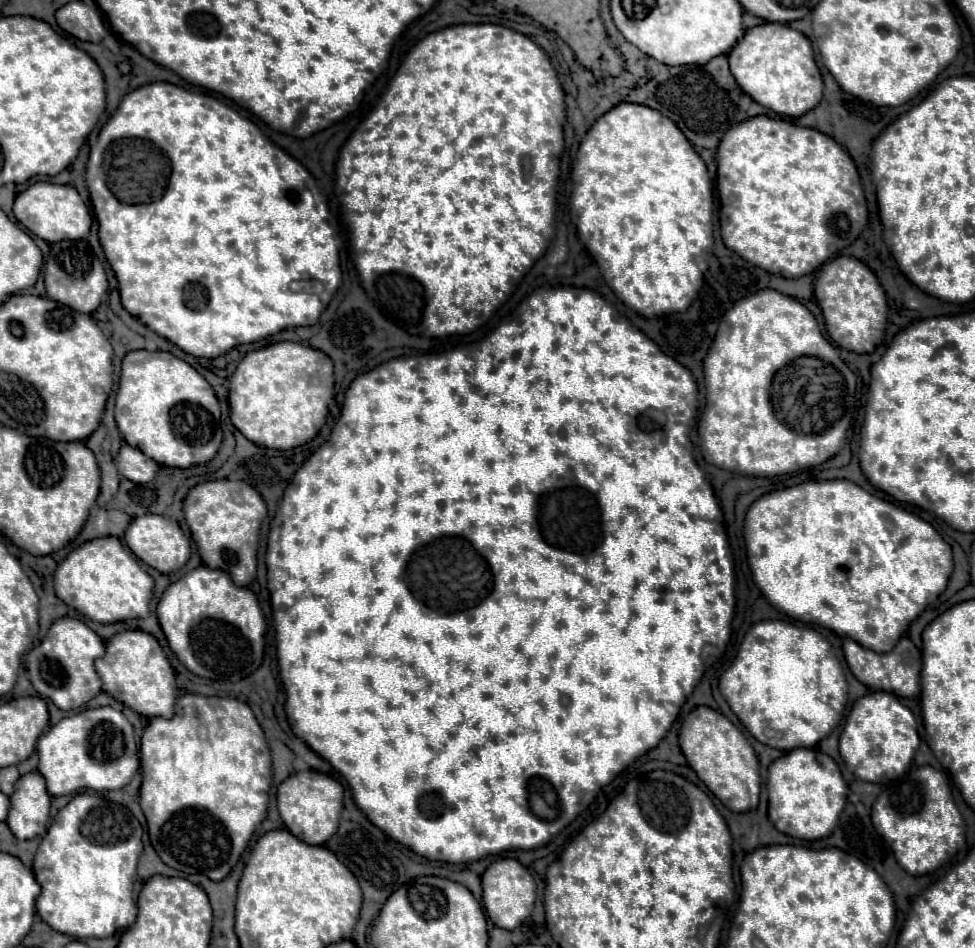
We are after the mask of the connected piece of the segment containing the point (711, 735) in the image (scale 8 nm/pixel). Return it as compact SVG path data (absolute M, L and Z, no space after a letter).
M696 707L684 719L678 739L698 779L724 803L724 807L736 813L744 813L758 805L760 795L758 759L744 733L730 719L726 719L716 709Z

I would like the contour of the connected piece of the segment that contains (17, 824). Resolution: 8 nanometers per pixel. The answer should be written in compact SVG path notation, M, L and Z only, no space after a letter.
M38 771L26 773L16 781L10 801L12 805L6 823L18 839L32 839L46 831L50 795L44 777Z

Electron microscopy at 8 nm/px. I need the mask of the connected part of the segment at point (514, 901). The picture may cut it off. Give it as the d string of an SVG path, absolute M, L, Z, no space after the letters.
M510 857L496 859L482 875L482 889L484 889L482 901L484 901L484 907L490 915L490 919L494 921L494 925L498 925L502 929L518 927L534 909L534 901L536 901L534 877L516 859L510 859Z

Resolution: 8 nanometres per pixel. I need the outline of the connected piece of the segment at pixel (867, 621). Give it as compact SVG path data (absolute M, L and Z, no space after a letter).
M806 481L800 485L792 485L786 489L778 489L772 493L762 495L760 499L756 499L748 513L746 513L746 521L744 521L744 539L746 539L746 555L748 555L748 563L750 569L754 573L754 581L760 587L760 591L764 593L764 597L784 615L802 621L802 623L810 623L810 625L822 625L826 629L832 629L834 633L846 635L854 641L858 641L862 647L872 649L876 653L886 653L890 651L896 641L904 635L904 631L908 629L908 625L930 605L934 603L940 593L946 589L948 577L952 573L952 549L950 545L938 535L938 531L924 521L922 517L890 503L884 501L868 491L864 491L860 485L852 483L852 481Z

